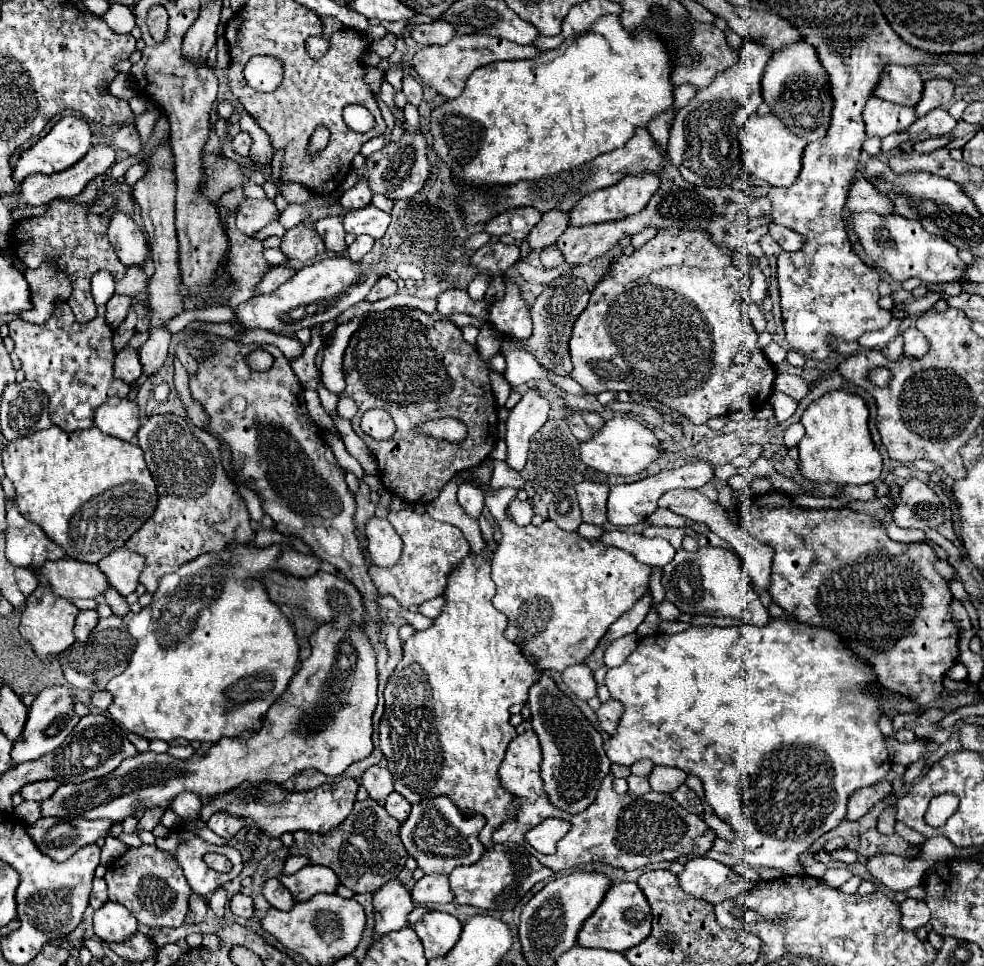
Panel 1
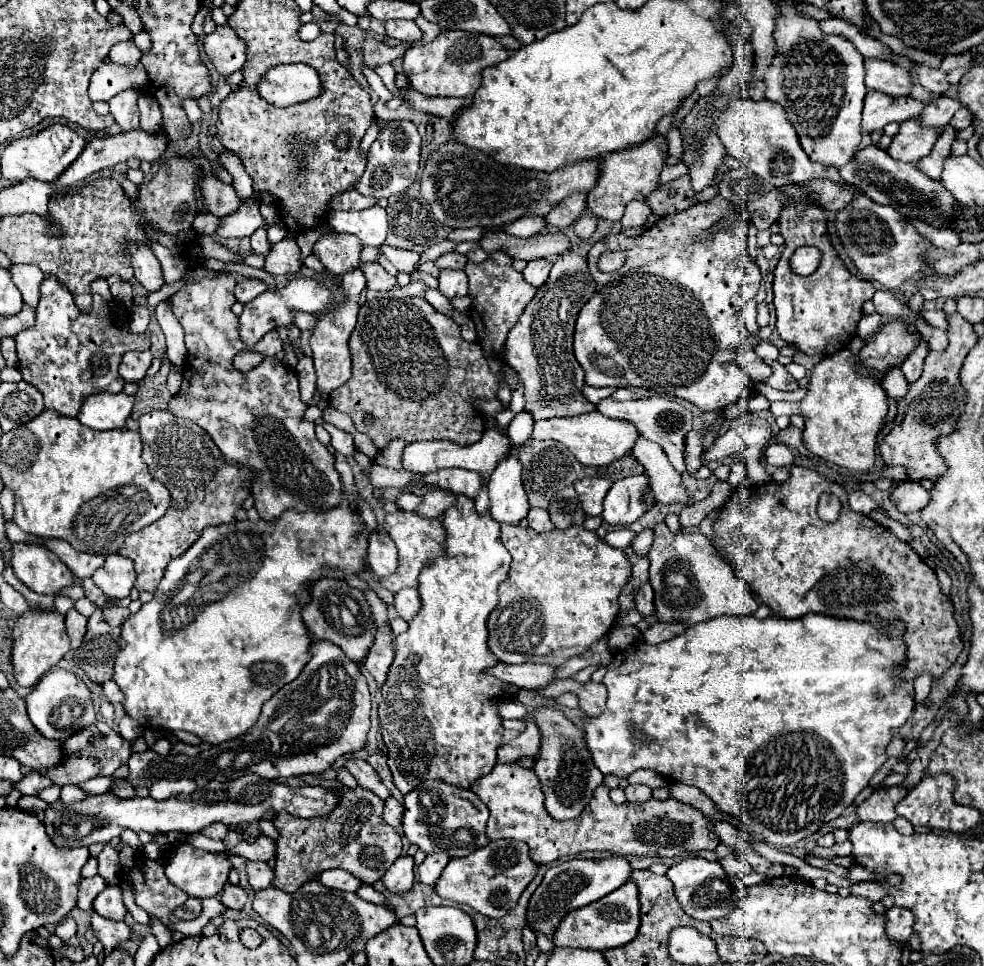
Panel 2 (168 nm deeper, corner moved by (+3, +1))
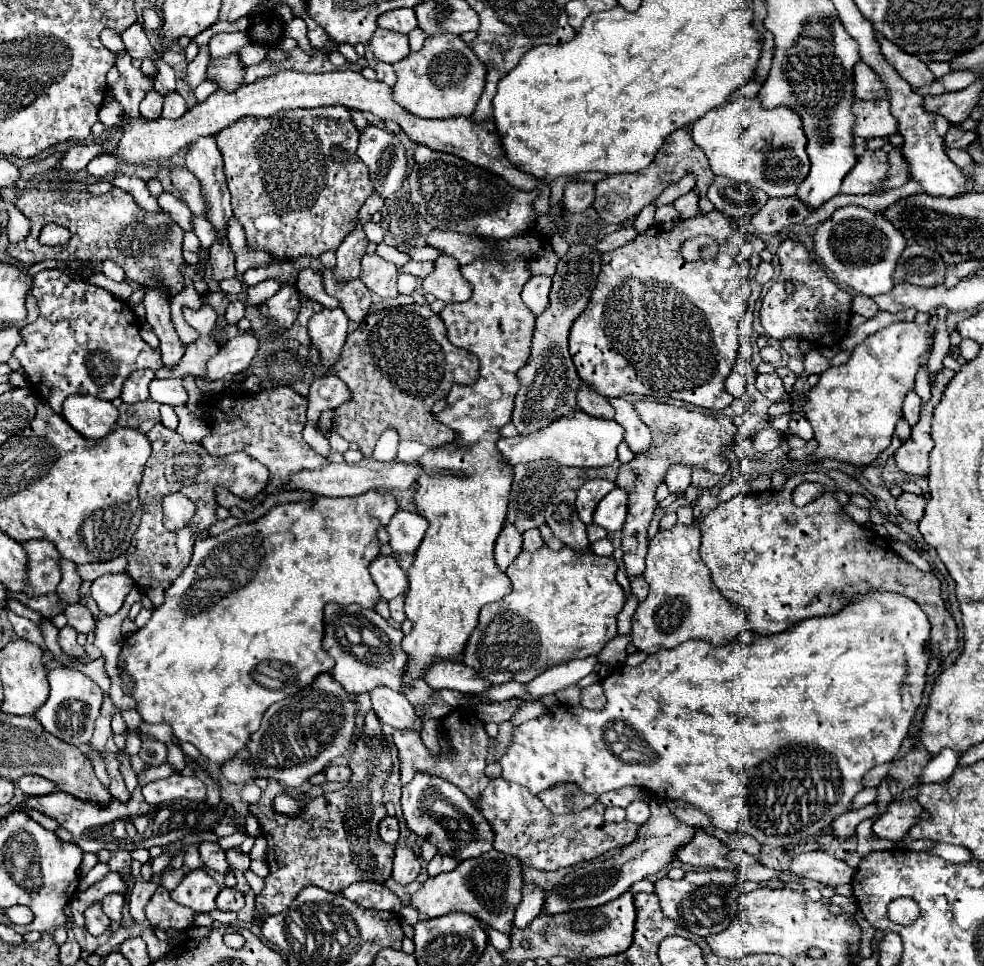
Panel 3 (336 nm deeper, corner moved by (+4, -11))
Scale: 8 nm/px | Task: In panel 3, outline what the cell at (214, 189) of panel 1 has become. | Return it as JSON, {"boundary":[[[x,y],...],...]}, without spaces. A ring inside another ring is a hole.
{"boundary":[[[114,188],[100,196],[72,194],[72,192],[42,192],[24,190],[16,202],[16,208],[30,220],[30,234],[10,246],[10,256],[22,264],[38,264],[44,260],[78,262],[88,268],[98,268],[104,260],[118,264],[128,280],[140,282],[142,286],[160,288],[166,294],[176,294],[182,290],[182,276],[178,268],[182,260],[182,238],[184,230],[172,220],[166,210],[146,212],[142,210],[132,194]],[[56,222],[72,232],[72,238],[62,248],[40,248],[38,234],[44,224]]]}

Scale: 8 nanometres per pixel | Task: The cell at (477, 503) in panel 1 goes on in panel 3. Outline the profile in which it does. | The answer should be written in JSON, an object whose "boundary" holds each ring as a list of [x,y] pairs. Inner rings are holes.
{"boundary":[[[398,510],[386,530],[390,534],[390,546],[396,554],[414,554],[426,534],[426,520],[422,520],[416,512]]]}

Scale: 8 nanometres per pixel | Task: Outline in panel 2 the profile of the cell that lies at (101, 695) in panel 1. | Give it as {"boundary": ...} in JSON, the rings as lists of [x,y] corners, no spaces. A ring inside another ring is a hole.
{"boundary":[[[109,680],[109,682],[103,684],[103,696],[105,696],[111,704],[123,702],[123,692],[121,692],[121,688],[119,688],[113,680]]]}

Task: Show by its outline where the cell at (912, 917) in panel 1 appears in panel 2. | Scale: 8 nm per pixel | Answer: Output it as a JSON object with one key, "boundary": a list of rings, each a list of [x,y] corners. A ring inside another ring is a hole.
{"boundary":[[[893,906],[885,912],[885,918],[887,918],[887,924],[885,924],[887,938],[897,948],[905,948],[909,936],[913,934],[913,920],[915,920],[913,912],[907,912],[905,908],[895,908]]]}

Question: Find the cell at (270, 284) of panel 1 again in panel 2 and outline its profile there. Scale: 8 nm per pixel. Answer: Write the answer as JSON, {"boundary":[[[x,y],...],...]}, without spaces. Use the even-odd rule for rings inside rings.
{"boundary":[[[243,280],[235,286],[235,298],[237,298],[237,302],[247,304],[253,298],[257,298],[259,294],[263,294],[265,290],[267,290],[267,286],[261,280]]]}

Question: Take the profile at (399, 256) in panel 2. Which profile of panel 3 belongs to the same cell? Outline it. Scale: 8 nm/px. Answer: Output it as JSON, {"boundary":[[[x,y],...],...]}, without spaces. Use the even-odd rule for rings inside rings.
{"boundary":[[[384,242],[382,244],[378,244],[378,252],[376,254],[380,254],[382,258],[386,258],[390,264],[394,264],[396,268],[402,268],[402,264],[408,264],[410,262],[410,256],[408,254],[404,254],[404,252],[398,252],[396,248],[392,248],[392,246],[386,246]]]}

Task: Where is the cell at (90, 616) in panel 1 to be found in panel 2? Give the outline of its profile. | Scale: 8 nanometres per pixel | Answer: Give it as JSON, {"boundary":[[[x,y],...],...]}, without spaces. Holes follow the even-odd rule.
{"boundary":[[[71,608],[65,614],[65,626],[67,626],[67,634],[71,638],[71,648],[79,648],[83,642],[83,636],[87,632],[87,618],[83,614],[79,614],[75,608]]]}

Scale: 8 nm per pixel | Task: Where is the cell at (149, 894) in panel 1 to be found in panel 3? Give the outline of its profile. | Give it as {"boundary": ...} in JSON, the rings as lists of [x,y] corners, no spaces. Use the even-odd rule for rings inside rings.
{"boundary":[[[158,886],[154,896],[150,898],[150,902],[146,904],[146,918],[152,924],[152,928],[184,930],[192,924],[192,916],[194,916],[194,912],[190,908],[174,902],[170,898],[168,890],[162,886]]]}

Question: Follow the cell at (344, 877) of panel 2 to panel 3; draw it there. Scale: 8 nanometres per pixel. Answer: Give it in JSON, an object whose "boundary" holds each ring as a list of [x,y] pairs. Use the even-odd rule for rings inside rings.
{"boundary":[[[356,882],[350,884],[350,888],[344,888],[340,892],[344,898],[364,906],[364,908],[376,908],[376,910],[394,910],[396,914],[402,910],[402,902],[398,896],[394,896],[386,886],[374,884],[374,882]]]}

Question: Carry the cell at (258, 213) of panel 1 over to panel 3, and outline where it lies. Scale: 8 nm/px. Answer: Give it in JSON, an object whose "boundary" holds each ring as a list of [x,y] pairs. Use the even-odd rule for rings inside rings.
{"boundary":[[[176,168],[176,170],[172,170],[172,182],[174,182],[176,190],[180,190],[180,194],[182,194],[184,202],[188,204],[188,208],[192,210],[192,214],[206,218],[208,204],[202,196],[200,180],[194,178],[192,172],[188,172],[186,168]]]}

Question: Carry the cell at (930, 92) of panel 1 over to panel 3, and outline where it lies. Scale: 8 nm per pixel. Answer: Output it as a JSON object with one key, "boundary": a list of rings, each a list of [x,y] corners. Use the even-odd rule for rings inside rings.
{"boundary":[[[876,34],[876,36],[878,36],[882,54],[886,56],[888,64],[894,66],[894,70],[896,70],[904,80],[908,80],[910,86],[922,88],[922,86],[926,86],[926,84],[932,84],[934,74],[928,70],[928,64],[926,64],[926,62],[922,62],[918,56],[910,56],[910,54],[902,52],[898,46],[894,46],[892,42],[888,42],[882,34]]]}

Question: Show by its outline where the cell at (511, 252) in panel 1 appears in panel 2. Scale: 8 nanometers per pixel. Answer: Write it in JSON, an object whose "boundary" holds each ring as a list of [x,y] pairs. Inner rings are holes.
{"boundary":[[[445,252],[435,260],[437,268],[453,268],[453,270],[461,270],[463,264],[467,262],[467,258],[463,254],[457,252]]]}

